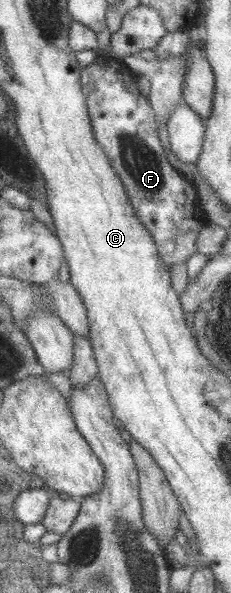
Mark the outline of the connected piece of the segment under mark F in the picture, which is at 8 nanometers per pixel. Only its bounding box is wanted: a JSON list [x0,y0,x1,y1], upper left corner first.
[82,53,207,267]

